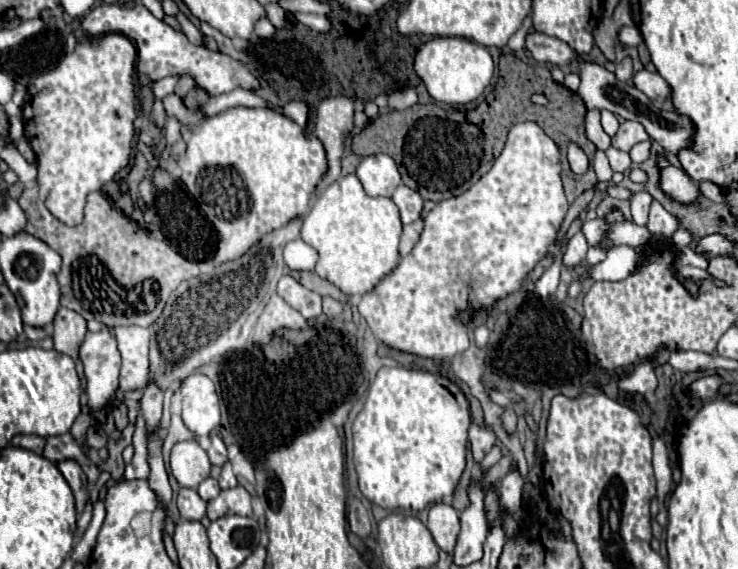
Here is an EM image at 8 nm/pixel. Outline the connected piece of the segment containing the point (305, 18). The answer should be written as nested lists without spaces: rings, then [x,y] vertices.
[[[294,14],[294,18],[296,18],[296,22],[306,24],[306,26],[310,26],[312,30],[322,32],[322,34],[332,28],[332,26],[330,26],[330,20],[328,20],[326,16],[318,16],[318,14]]]

